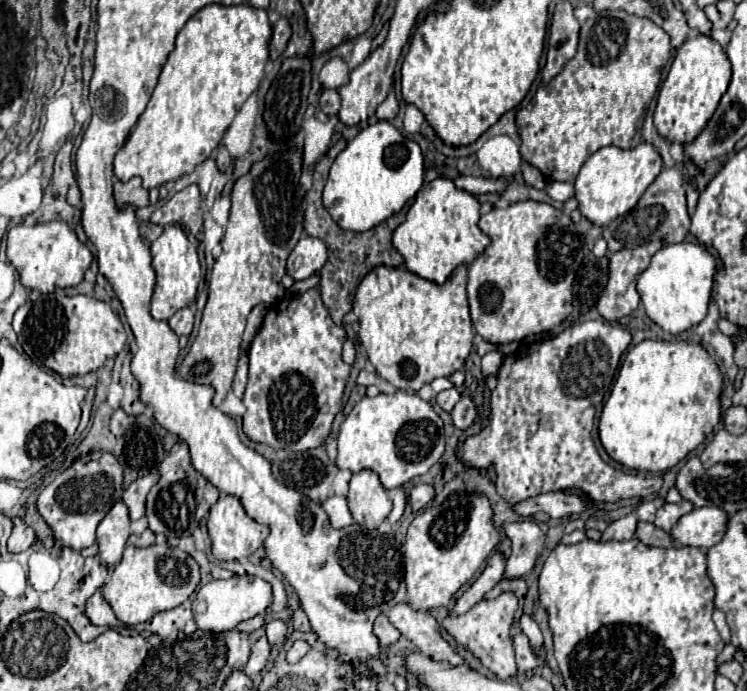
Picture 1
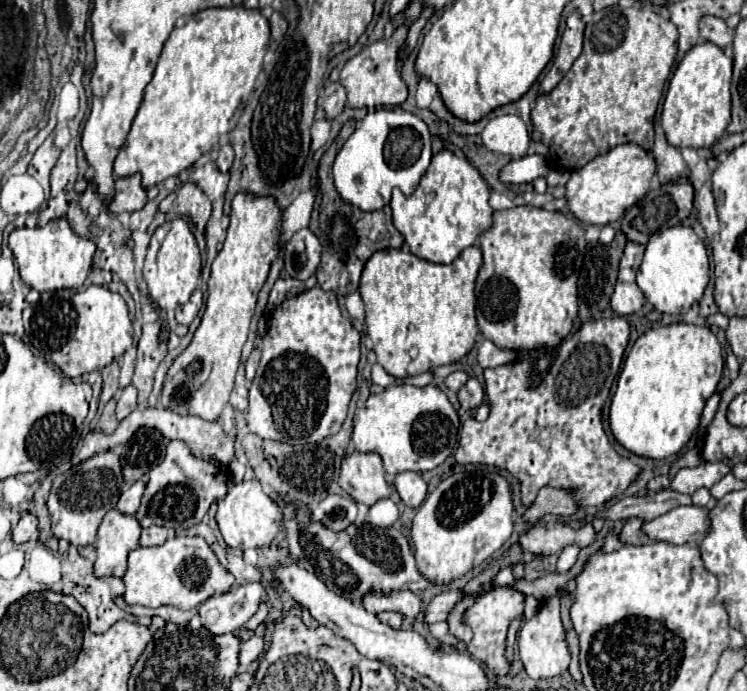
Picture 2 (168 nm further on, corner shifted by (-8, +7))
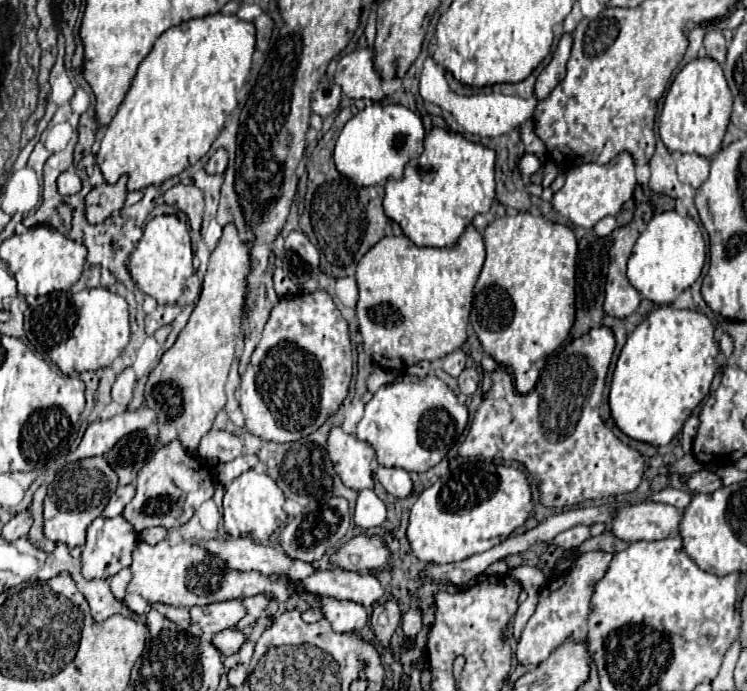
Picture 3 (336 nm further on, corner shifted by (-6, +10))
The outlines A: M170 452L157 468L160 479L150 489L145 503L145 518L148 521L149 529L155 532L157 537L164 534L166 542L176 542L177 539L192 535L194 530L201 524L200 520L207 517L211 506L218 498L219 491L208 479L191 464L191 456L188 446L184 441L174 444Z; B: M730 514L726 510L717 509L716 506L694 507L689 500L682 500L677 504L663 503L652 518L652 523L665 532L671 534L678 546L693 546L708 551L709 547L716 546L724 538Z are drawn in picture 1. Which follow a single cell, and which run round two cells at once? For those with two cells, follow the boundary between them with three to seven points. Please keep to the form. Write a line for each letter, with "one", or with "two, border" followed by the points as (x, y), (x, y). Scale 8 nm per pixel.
A: one
B: two, border (694, 509), (686, 513), (669, 532)

